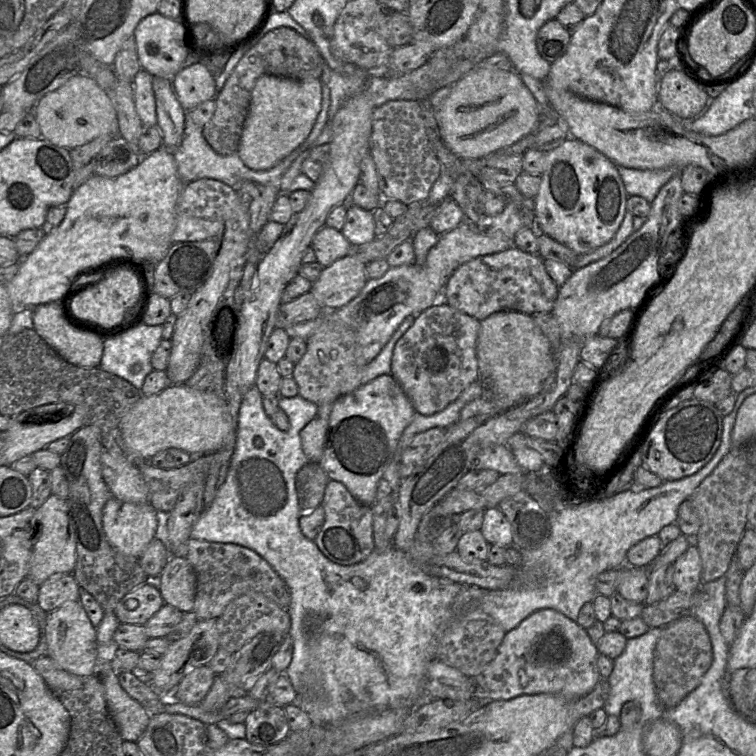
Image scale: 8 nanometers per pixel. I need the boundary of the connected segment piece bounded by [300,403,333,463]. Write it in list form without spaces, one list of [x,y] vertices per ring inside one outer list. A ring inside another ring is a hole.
[[[319,404],[316,416],[300,432],[302,448],[309,462],[319,463],[322,458],[332,405]]]

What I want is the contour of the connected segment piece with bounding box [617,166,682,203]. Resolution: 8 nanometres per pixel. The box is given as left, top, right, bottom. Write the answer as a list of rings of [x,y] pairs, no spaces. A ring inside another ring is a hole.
[[[617,166],[629,196],[639,196],[652,203],[660,189],[682,168],[670,167],[659,170],[638,170]]]

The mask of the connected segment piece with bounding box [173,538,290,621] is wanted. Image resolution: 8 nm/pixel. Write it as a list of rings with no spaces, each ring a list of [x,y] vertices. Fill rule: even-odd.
[[[190,538],[176,549],[173,556],[187,559],[195,571],[197,586],[193,613],[198,621],[220,617],[231,601],[249,591],[263,593],[284,610],[290,606],[290,592],[285,581],[266,560],[249,548]]]

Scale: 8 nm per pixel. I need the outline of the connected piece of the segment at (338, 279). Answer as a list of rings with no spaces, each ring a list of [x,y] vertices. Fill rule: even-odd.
[[[347,255],[324,267],[310,292],[323,309],[337,309],[354,299],[367,280],[366,264]]]

